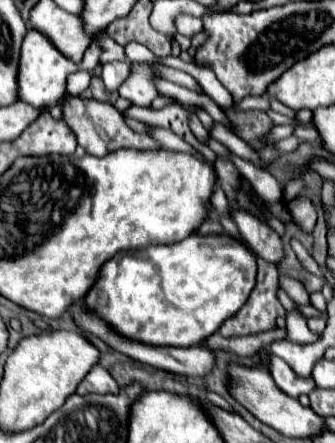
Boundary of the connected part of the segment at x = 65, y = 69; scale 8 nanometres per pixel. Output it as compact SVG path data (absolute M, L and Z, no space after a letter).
M29 30L25 40L23 40L23 48L21 48L21 62L19 62L19 100L35 106L35 108L51 108L57 104L57 100L61 100L61 96L65 96L65 80L69 74L79 72L79 70L87 70L91 72L97 64L99 64L99 46L93 42L89 46L89 50L85 52L85 58L79 64L73 64L71 60L67 60L55 46L53 42L37 32L37 30Z

